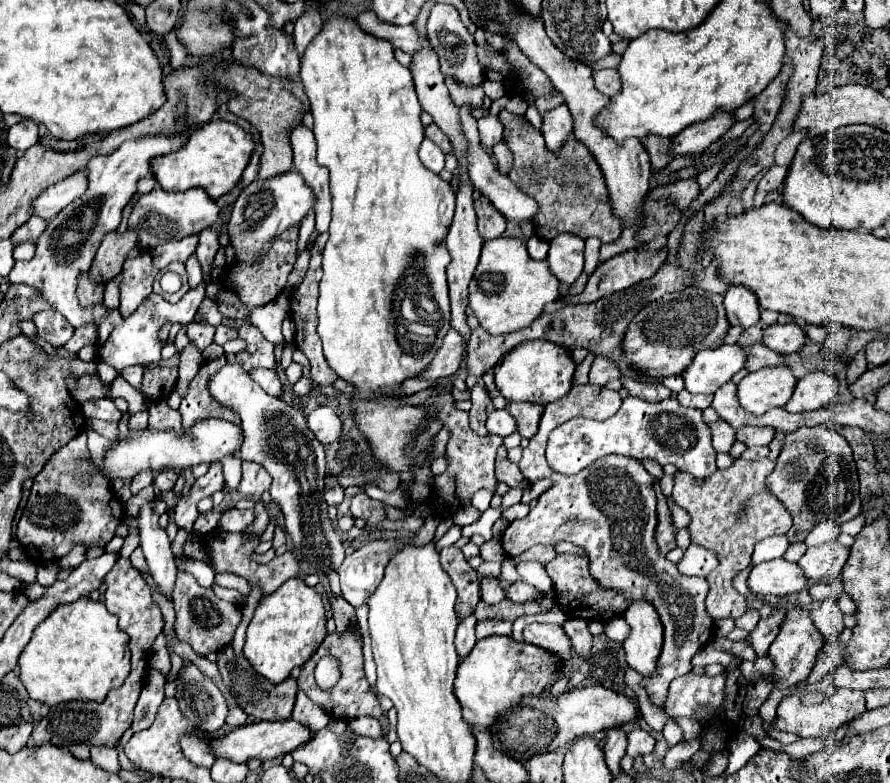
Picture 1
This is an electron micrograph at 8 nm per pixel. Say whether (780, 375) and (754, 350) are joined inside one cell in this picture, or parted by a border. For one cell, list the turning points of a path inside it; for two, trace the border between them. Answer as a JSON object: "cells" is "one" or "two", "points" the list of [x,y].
{"cells":"two","points":[[749,372],[756,372],[757,370],[761,370],[761,368],[782,366],[785,364]]}

